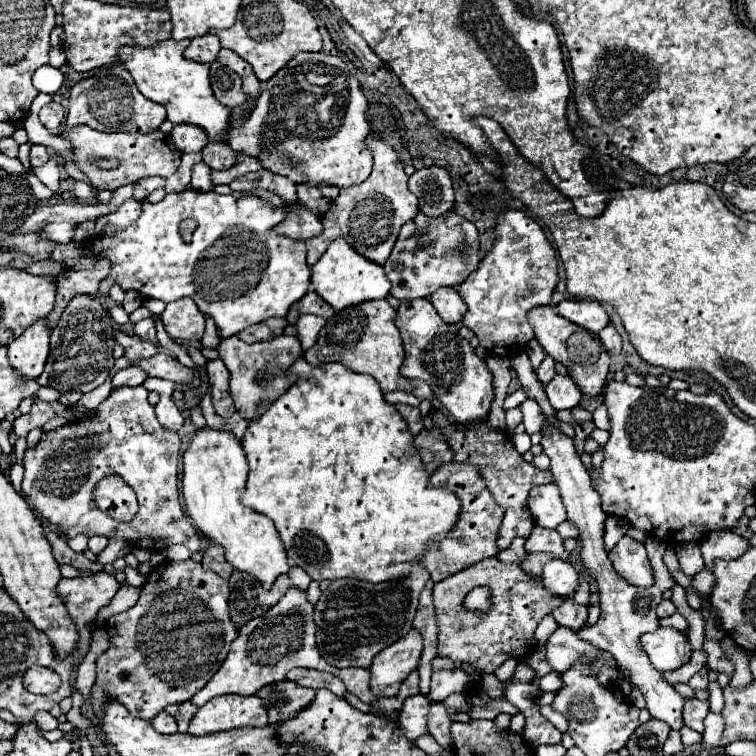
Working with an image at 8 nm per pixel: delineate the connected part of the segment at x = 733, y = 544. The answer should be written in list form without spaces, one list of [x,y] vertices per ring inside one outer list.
[[[714,530],[702,542],[702,556],[704,556],[706,568],[712,570],[714,560],[718,558],[734,560],[742,556],[748,548],[750,548],[750,542],[744,536],[734,534],[732,530]]]

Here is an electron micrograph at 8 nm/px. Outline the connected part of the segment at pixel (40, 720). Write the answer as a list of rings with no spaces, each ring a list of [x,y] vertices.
[[[38,712],[34,716],[34,722],[42,728],[42,730],[56,730],[58,728],[58,720],[50,714],[50,712]]]

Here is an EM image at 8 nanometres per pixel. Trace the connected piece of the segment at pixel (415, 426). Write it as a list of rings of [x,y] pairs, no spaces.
[[[396,404],[396,410],[400,412],[400,416],[406,420],[412,436],[416,436],[424,424],[422,424],[422,416],[420,416],[420,410],[414,408],[414,406],[408,406],[408,404]]]

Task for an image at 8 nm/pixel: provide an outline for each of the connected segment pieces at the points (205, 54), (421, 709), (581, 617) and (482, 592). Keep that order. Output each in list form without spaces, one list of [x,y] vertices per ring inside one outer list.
[[[200,36],[192,40],[184,56],[196,62],[214,62],[218,58],[218,52],[220,52],[218,36]]]
[[[422,694],[408,696],[404,700],[402,710],[398,714],[398,728],[410,742],[428,734],[428,726],[426,726],[428,710],[430,710],[430,702]]]
[[[564,600],[562,606],[558,606],[552,616],[556,618],[556,622],[560,626],[566,626],[570,630],[578,630],[584,626],[586,616],[588,616],[588,608],[586,606],[578,606],[574,604],[574,600]]]
[[[478,586],[472,592],[468,592],[464,598],[464,608],[468,608],[470,612],[488,612],[492,608],[490,588]]]

